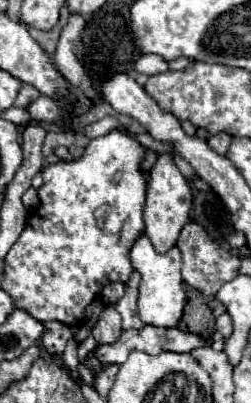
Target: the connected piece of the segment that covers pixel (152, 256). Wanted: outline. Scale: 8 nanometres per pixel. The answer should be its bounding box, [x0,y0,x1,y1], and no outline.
[131,237,185,327]

